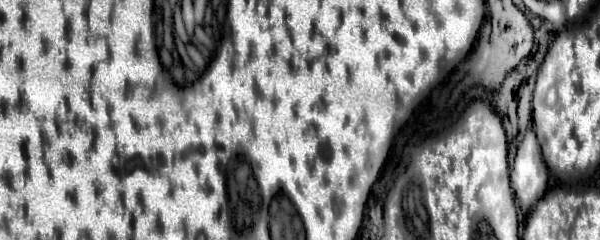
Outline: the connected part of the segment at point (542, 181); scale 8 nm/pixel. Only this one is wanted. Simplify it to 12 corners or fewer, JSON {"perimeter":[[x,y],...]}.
{"perimeter":[[529,127],[511,169],[523,211],[545,193],[547,165]]}

